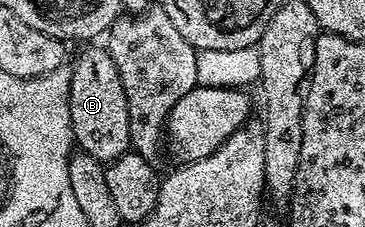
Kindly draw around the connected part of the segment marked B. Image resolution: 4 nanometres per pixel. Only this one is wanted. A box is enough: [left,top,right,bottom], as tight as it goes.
[68,46,130,165]

